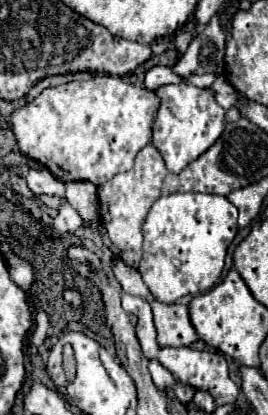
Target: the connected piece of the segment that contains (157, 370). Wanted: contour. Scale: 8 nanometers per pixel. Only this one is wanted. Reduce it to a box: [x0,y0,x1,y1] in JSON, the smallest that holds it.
[150,359,174,389]

